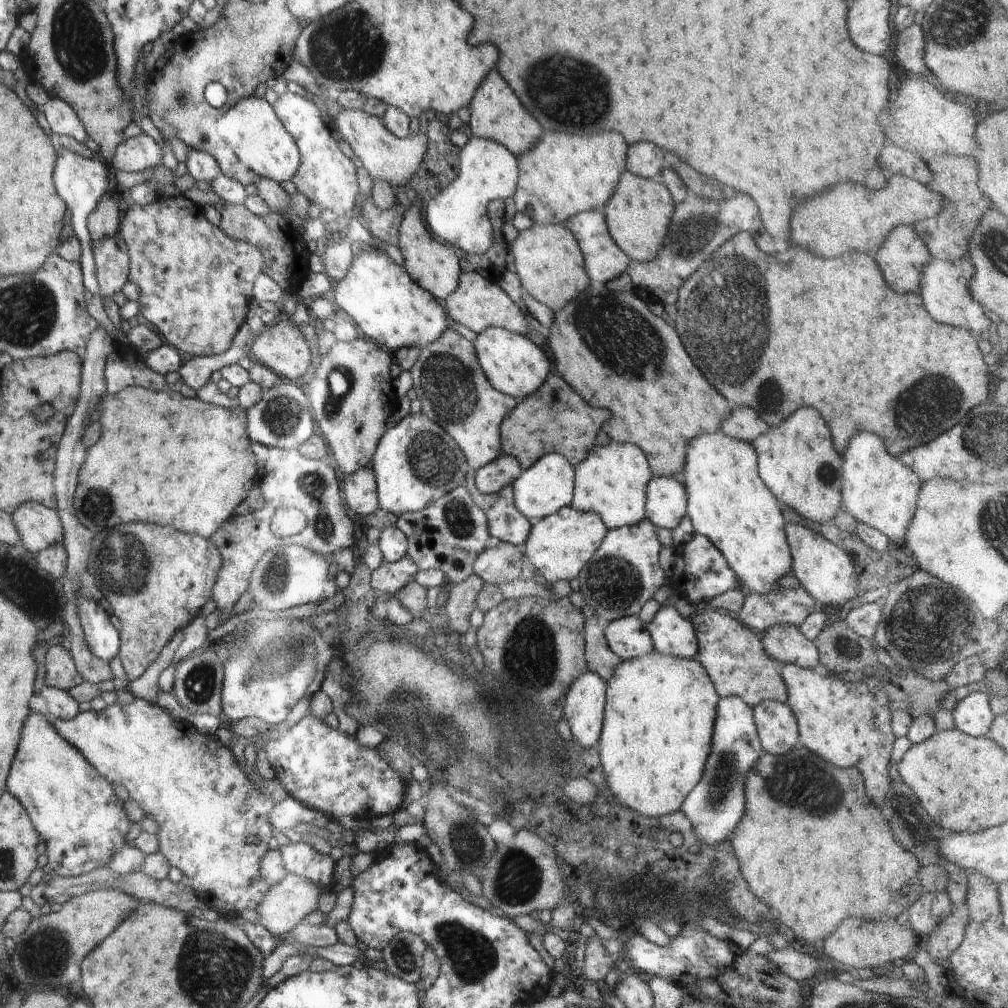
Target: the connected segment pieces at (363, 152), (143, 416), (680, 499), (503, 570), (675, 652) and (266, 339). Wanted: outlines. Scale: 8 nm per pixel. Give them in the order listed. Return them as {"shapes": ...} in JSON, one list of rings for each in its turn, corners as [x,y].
{"shapes":[[[[338,107],[332,124],[339,138],[360,158],[372,180],[386,181],[394,189],[410,182],[428,150],[429,140],[426,134],[418,132],[407,137],[396,136],[384,126],[382,119],[366,114],[363,109]]],[[[134,385],[126,387],[120,392],[103,397],[101,403],[96,408],[101,410],[100,418],[102,438],[93,444],[88,450],[86,462],[78,475],[78,490],[73,500],[76,518],[88,530],[102,532],[106,528],[114,528],[122,522],[136,522],[136,516],[140,514],[140,522],[156,522],[156,524],[164,524],[164,526],[174,526],[180,532],[190,532],[200,535],[202,538],[209,539],[230,514],[232,510],[240,504],[247,496],[248,492],[256,484],[258,470],[256,468],[256,459],[252,450],[250,450],[251,440],[248,438],[246,419],[247,414],[239,404],[234,407],[224,408],[215,404],[206,404],[198,397],[184,397],[181,393],[165,389],[162,391],[146,390],[144,387],[136,387]]],[[[652,477],[647,484],[645,518],[657,527],[673,529],[687,515],[687,492],[680,478]]],[[[493,540],[474,561],[473,572],[484,584],[502,585],[521,577],[524,547]]],[[[664,604],[647,629],[653,640],[653,648],[663,655],[694,659],[699,642],[693,624],[673,606]]],[[[284,314],[251,342],[249,350],[255,361],[272,369],[281,379],[295,381],[310,365],[308,341]]]]}

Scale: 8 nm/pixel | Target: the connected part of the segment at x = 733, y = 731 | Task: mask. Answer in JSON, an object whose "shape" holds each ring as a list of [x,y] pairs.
{"shape":[[[719,697],[710,754],[702,778],[682,803],[681,810],[697,830],[697,837],[714,846],[731,838],[736,822],[746,806],[745,780],[752,766],[764,752],[753,719],[753,708],[740,697]]]}

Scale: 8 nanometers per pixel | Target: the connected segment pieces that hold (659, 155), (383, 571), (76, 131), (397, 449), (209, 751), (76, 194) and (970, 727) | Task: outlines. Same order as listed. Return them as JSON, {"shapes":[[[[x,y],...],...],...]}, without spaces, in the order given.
{"shapes":[[[[638,142],[628,148],[626,170],[636,176],[654,181],[661,180],[662,164],[664,164],[664,152],[652,142]]],[[[406,554],[400,560],[383,563],[371,571],[371,585],[378,594],[394,594],[405,584],[415,580],[419,568]]],[[[50,96],[43,105],[43,113],[52,132],[71,136],[81,143],[89,137],[76,111],[61,98]]],[[[422,412],[410,413],[388,428],[372,457],[379,506],[396,516],[422,510],[464,484],[469,469],[458,443]]],[[[135,698],[134,702],[128,704],[114,703],[113,705],[108,705],[105,710],[101,711],[91,709],[89,711],[79,712],[70,720],[56,718],[48,712],[44,716],[50,720],[51,725],[59,732],[62,738],[66,739],[78,750],[84,750],[84,758],[88,758],[87,761],[91,763],[101,775],[104,775],[104,778],[107,778],[109,783],[113,785],[122,784],[122,786],[128,790],[130,799],[138,802],[145,813],[150,814],[150,818],[158,822],[160,832],[158,832],[156,836],[159,842],[159,852],[166,857],[171,867],[176,866],[176,868],[179,868],[183,872],[184,876],[190,878],[190,888],[196,892],[198,898],[204,905],[217,911],[220,916],[224,915],[226,917],[238,916],[243,910],[246,910],[246,908],[256,910],[270,886],[261,878],[259,871],[261,858],[268,852],[268,842],[270,838],[273,837],[273,826],[269,823],[268,815],[271,808],[274,808],[276,802],[280,800],[283,801],[289,796],[284,787],[278,789],[277,786],[277,788],[274,788],[275,784],[272,783],[271,794],[269,794],[267,790],[256,788],[256,786],[250,782],[247,774],[245,774],[242,767],[238,764],[238,761],[234,758],[232,751],[227,746],[222,745],[215,735],[200,733],[194,725],[185,720],[174,720],[165,710],[162,710],[160,705],[149,703],[146,699]]],[[[60,148],[59,158],[54,170],[55,189],[58,191],[60,198],[67,203],[70,209],[71,224],[73,226],[74,234],[81,244],[81,257],[79,263],[81,264],[81,273],[83,274],[83,285],[85,288],[85,299],[87,309],[96,324],[108,330],[108,315],[103,309],[103,298],[99,293],[99,284],[96,276],[96,265],[93,257],[94,242],[88,234],[86,228],[86,216],[96,208],[98,202],[104,192],[108,190],[108,174],[104,164],[100,164],[100,157],[94,159],[84,158],[81,154],[76,154],[68,149]]],[[[971,693],[956,702],[953,710],[955,727],[970,736],[986,736],[995,717],[989,699],[987,693]]]]}

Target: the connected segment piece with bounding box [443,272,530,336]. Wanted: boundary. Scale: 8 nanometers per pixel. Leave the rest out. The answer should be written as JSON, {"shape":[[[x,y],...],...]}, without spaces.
{"shape":[[[477,272],[461,273],[456,290],[445,298],[443,305],[452,320],[465,324],[476,334],[488,327],[500,327],[525,336],[530,328],[518,305],[502,287],[495,281],[488,281]]]}

